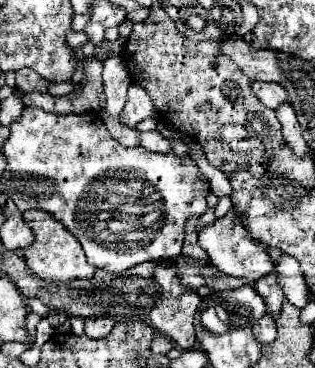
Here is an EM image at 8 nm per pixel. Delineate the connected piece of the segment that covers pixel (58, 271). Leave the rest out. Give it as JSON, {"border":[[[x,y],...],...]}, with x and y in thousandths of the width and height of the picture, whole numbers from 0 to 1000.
{"border":[[[76,573],[76,601],[108,633],[102,666],[76,671],[76,709],[83,720],[127,753],[152,764],[235,764],[235,758],[279,758],[298,747],[298,726],[273,709],[273,693],[254,660],[229,644],[229,633],[178,595],[165,595],[146,573]]]}

